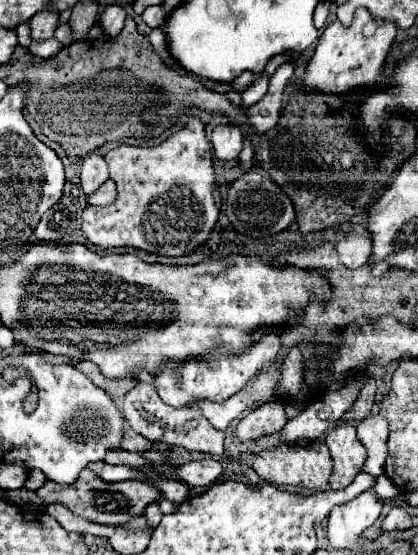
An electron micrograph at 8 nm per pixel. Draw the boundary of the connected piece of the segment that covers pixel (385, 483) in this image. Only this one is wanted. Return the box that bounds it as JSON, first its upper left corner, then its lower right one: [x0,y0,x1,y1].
[374,475,402,499]

